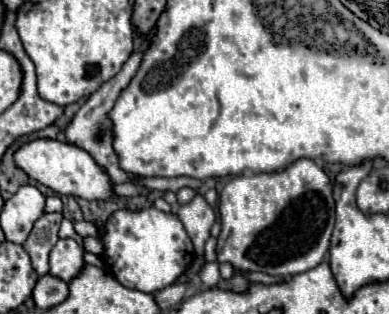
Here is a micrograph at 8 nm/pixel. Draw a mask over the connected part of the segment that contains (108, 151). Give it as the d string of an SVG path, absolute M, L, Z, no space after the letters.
M152 27L152 29L144 35L140 49L134 51L134 53L128 57L128 61L122 65L120 73L118 73L116 77L112 77L110 81L106 81L96 93L92 93L92 95L88 97L88 101L78 109L78 113L74 115L74 119L70 121L70 125L64 129L66 141L72 143L72 145L76 145L76 147L80 147L80 149L84 149L84 151L88 151L88 153L94 157L94 161L106 171L106 175L110 177L110 183L126 183L126 181L130 181L134 175L130 175L130 173L126 173L126 171L122 171L122 169L118 167L118 159L116 159L114 149L112 149L110 119L106 119L106 115L108 115L110 107L114 105L114 99L120 95L120 91L130 83L130 79L132 79L134 73L138 71L138 67L140 67L140 63L142 63L142 57L144 57L144 53L146 53L146 49L152 45L152 37L154 37L154 35L156 35L156 27Z

